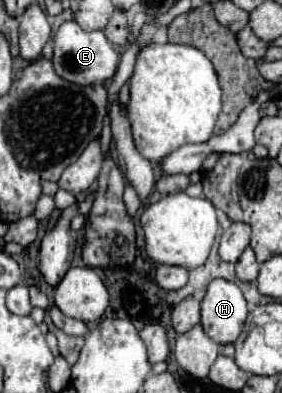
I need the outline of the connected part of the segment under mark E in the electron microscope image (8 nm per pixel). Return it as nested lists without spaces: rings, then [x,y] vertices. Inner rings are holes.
[[[67,21],[59,27],[53,41],[55,41],[53,65],[55,73],[61,79],[77,85],[95,85],[95,83],[105,83],[115,75],[119,55],[115,53],[113,45],[109,43],[103,31],[83,31],[75,21]]]

